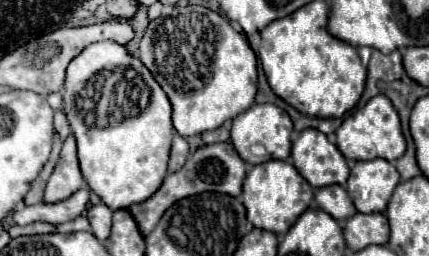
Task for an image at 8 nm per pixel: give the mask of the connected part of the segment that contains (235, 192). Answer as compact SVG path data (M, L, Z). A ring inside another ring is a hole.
M208 144L198 148L182 166L182 170L168 174L162 182L162 186L158 188L158 192L154 192L154 196L150 196L148 200L140 202L140 204L132 204L128 208L128 212L134 216L140 232L144 236L148 236L154 226L158 224L158 220L162 218L162 214L178 200L186 198L186 196L194 196L198 192L222 192L228 196L240 196L242 192L242 182L246 176L246 166L242 162L242 158L238 156L238 152L232 148L232 144Z

